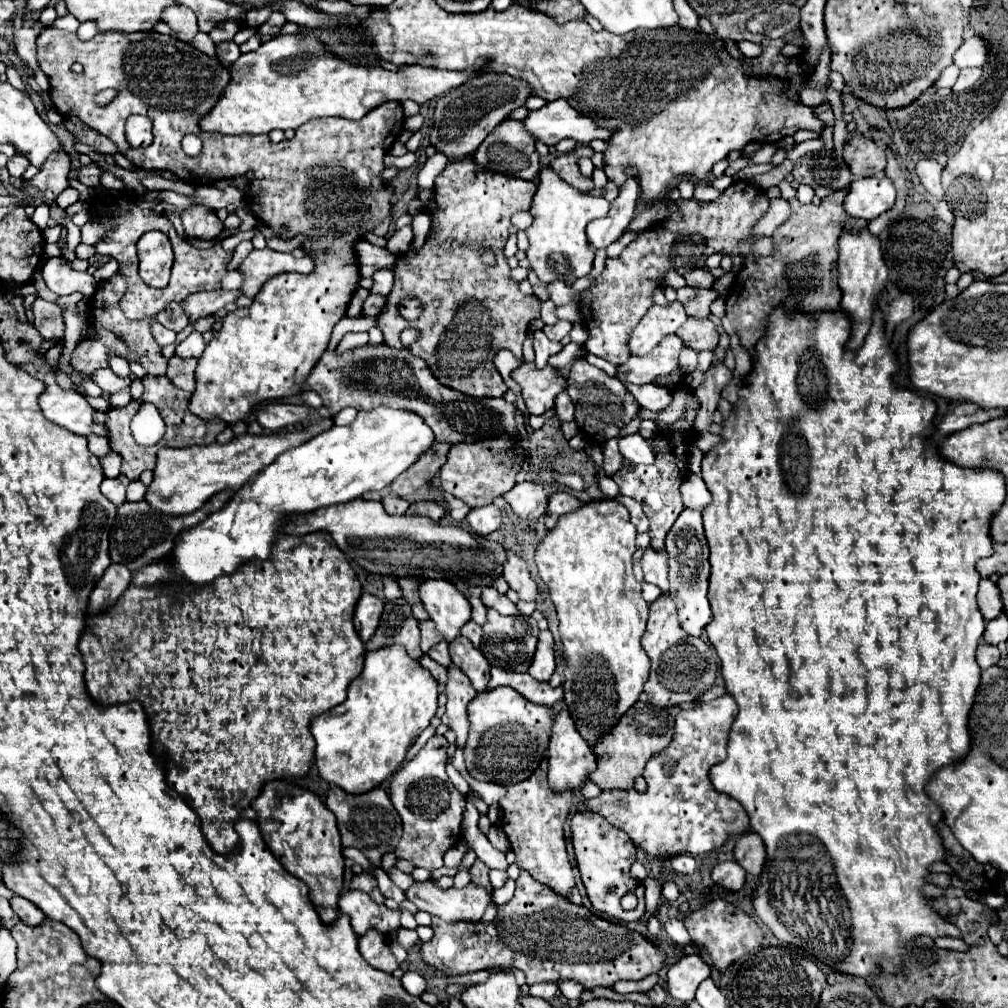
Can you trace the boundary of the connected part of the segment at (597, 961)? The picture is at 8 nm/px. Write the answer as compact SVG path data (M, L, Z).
M522 872L516 880L514 898L498 906L498 918L490 924L484 922L442 922L440 918L432 918L434 938L422 944L422 958L426 964L442 970L448 976L468 974L486 968L504 968L514 966L524 972L526 984L538 982L558 982L558 980L574 980L582 984L586 990L594 986L614 986L618 980L642 980L648 974L658 972L666 962L666 952L654 946L642 934L626 928L620 922L606 920L598 914L592 914L586 906L576 906L568 898L556 894L548 886L542 886L528 872Z

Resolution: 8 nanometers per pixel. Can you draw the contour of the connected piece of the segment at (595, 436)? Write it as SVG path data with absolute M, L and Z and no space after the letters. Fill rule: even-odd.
M580 356L572 364L566 392L576 406L578 428L586 434L590 442L596 442L596 444L604 444L606 440L620 436L620 430L624 428L624 424L628 424L640 408L638 402L630 398L630 392L626 390L626 386L616 376L608 376L604 370L590 366L584 356Z

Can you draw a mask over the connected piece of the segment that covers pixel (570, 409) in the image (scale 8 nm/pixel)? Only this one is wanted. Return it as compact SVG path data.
M562 396L556 400L556 414L562 422L572 422L574 420L574 406L560 406L562 404Z

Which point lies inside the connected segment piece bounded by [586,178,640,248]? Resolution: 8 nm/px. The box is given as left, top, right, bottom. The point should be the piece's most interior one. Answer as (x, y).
(602, 232)

